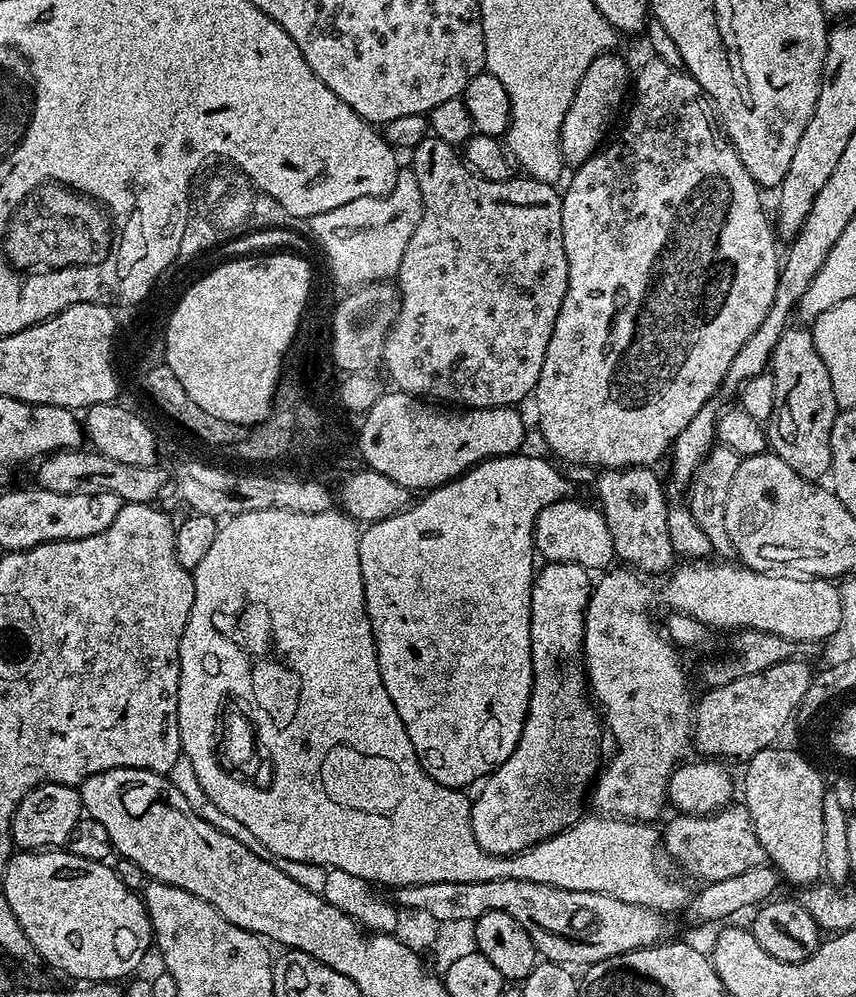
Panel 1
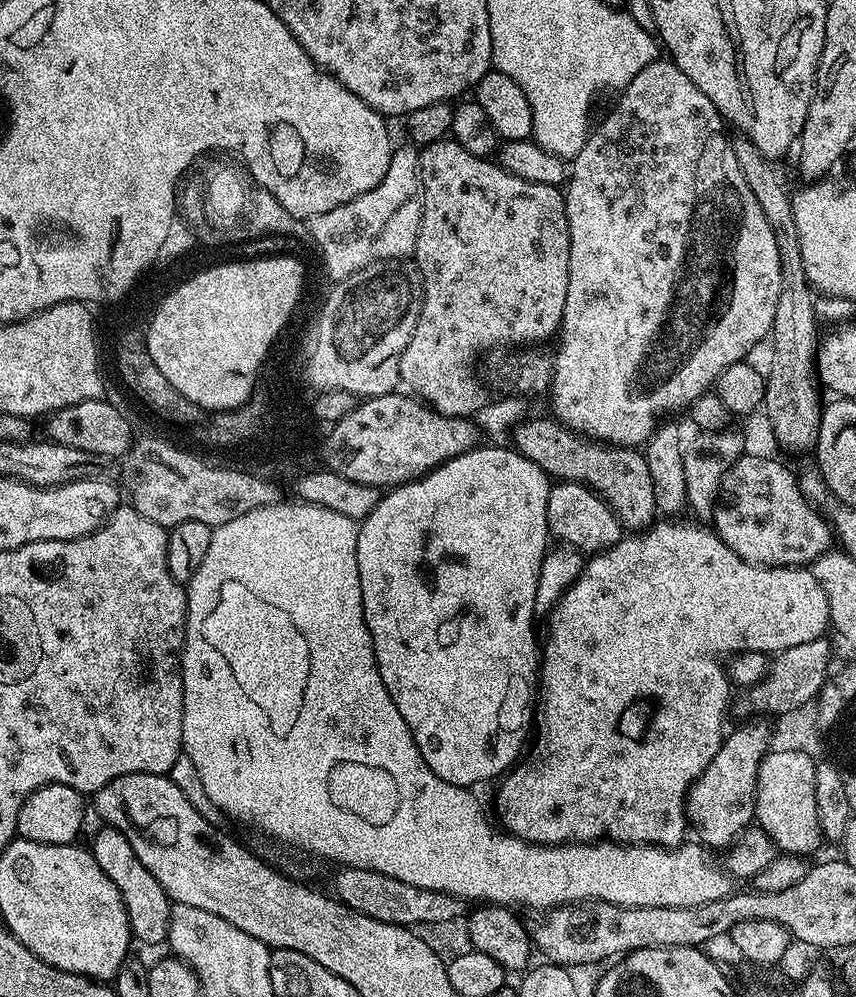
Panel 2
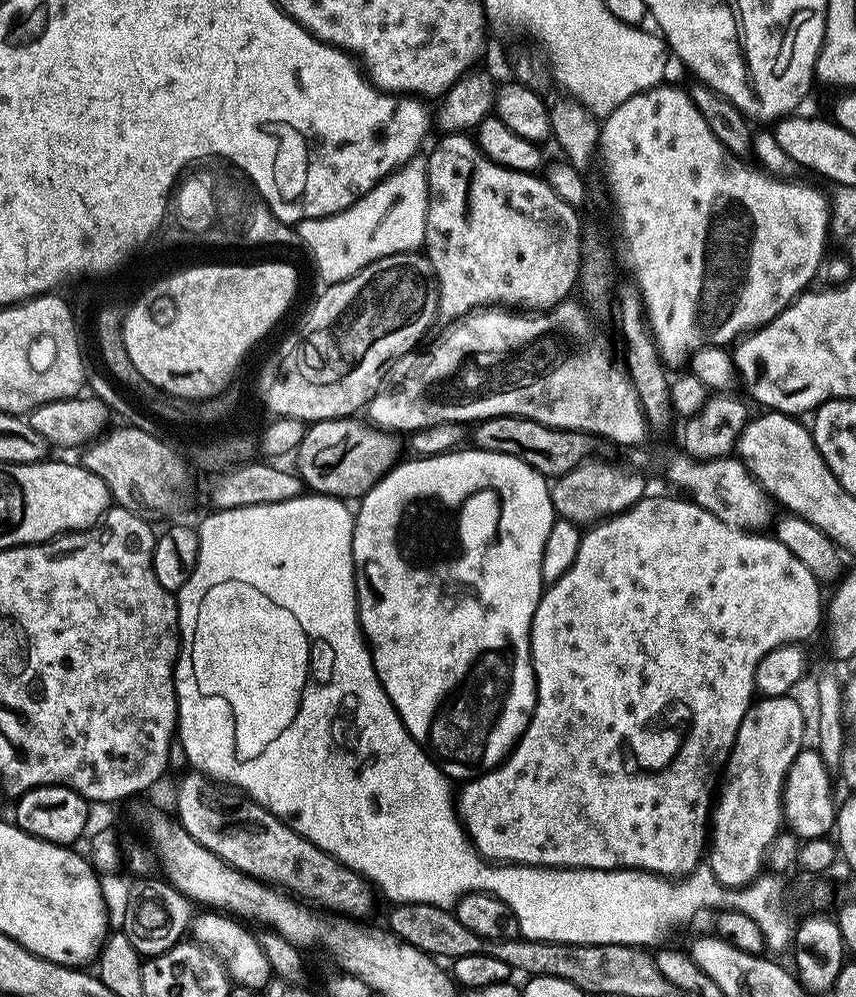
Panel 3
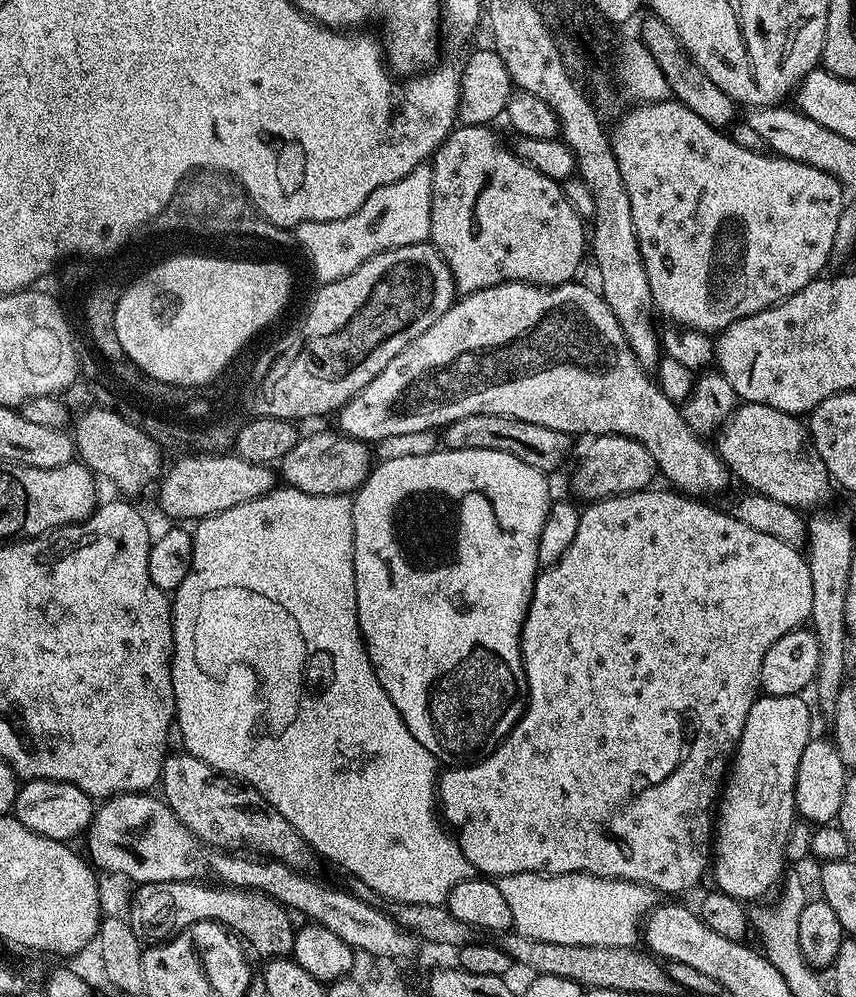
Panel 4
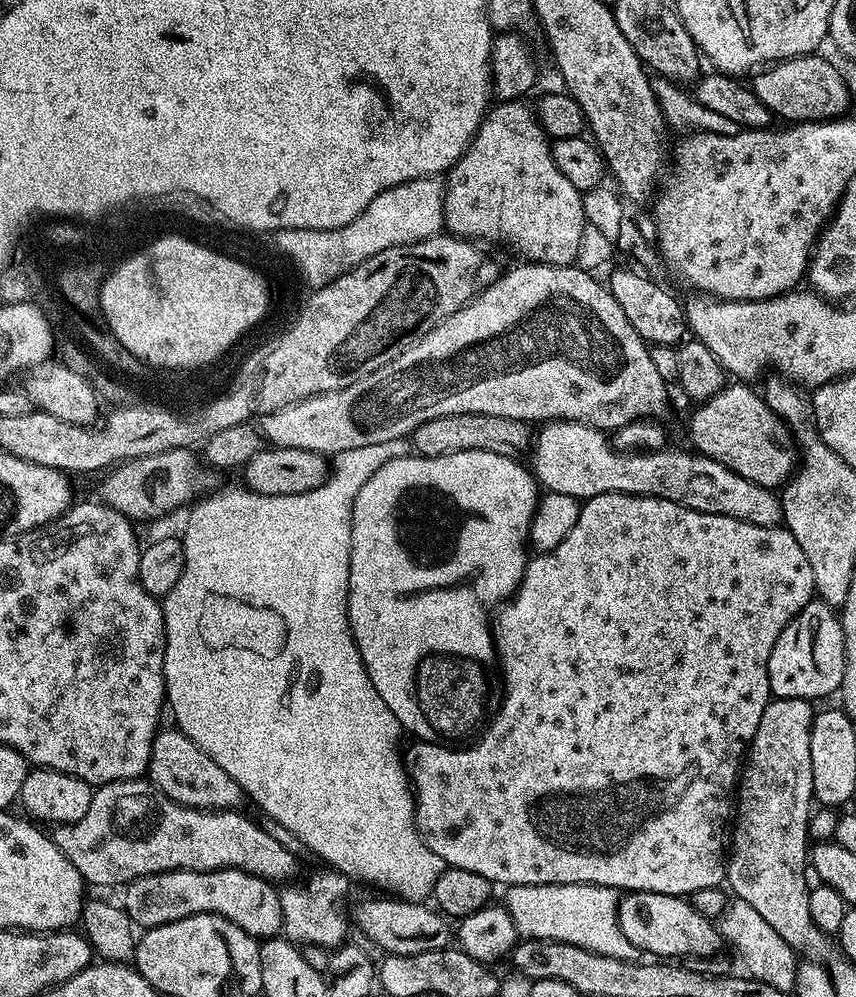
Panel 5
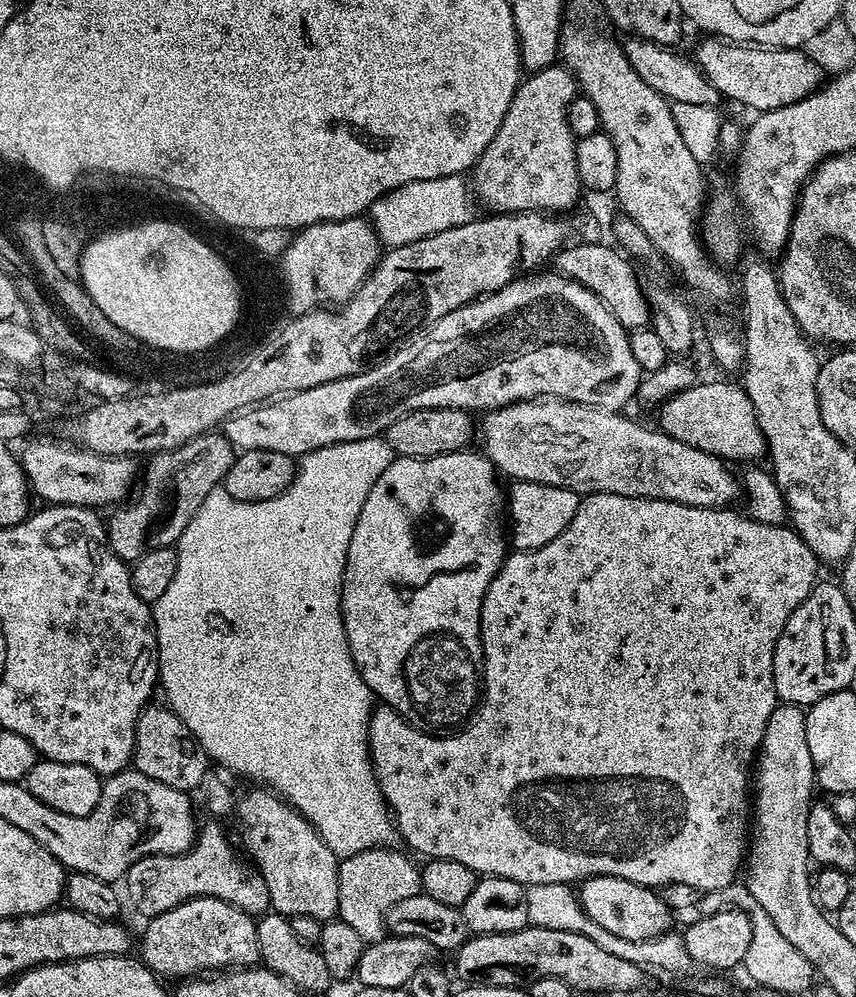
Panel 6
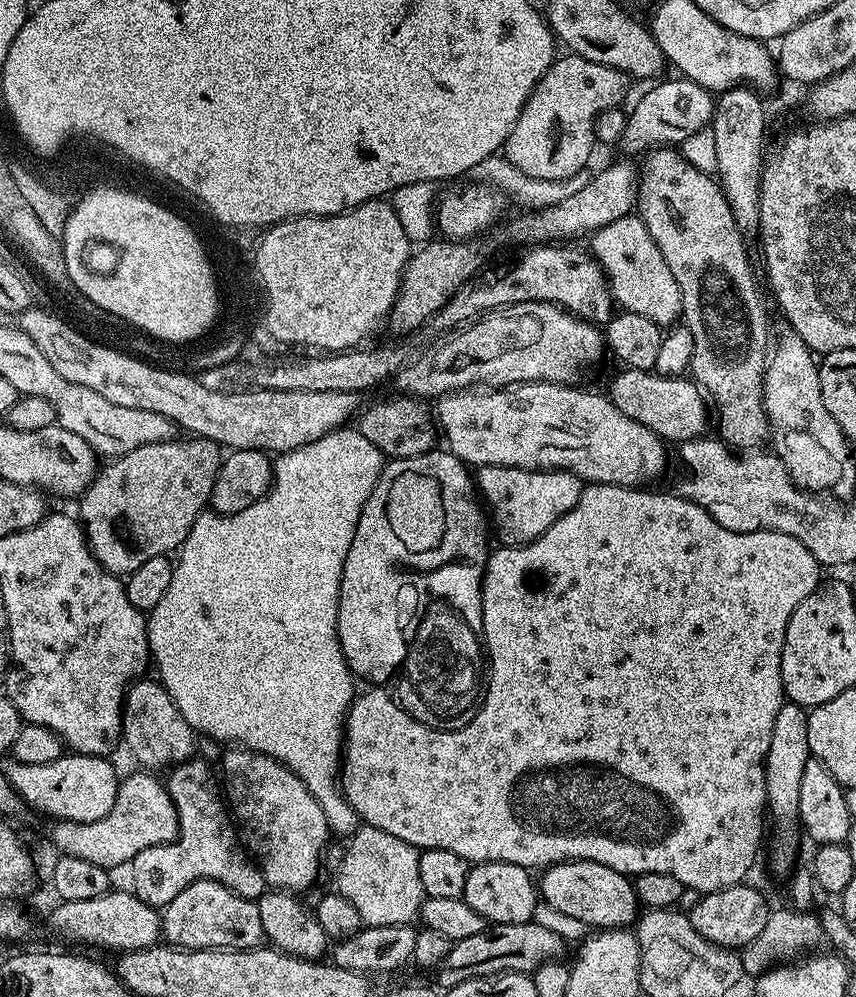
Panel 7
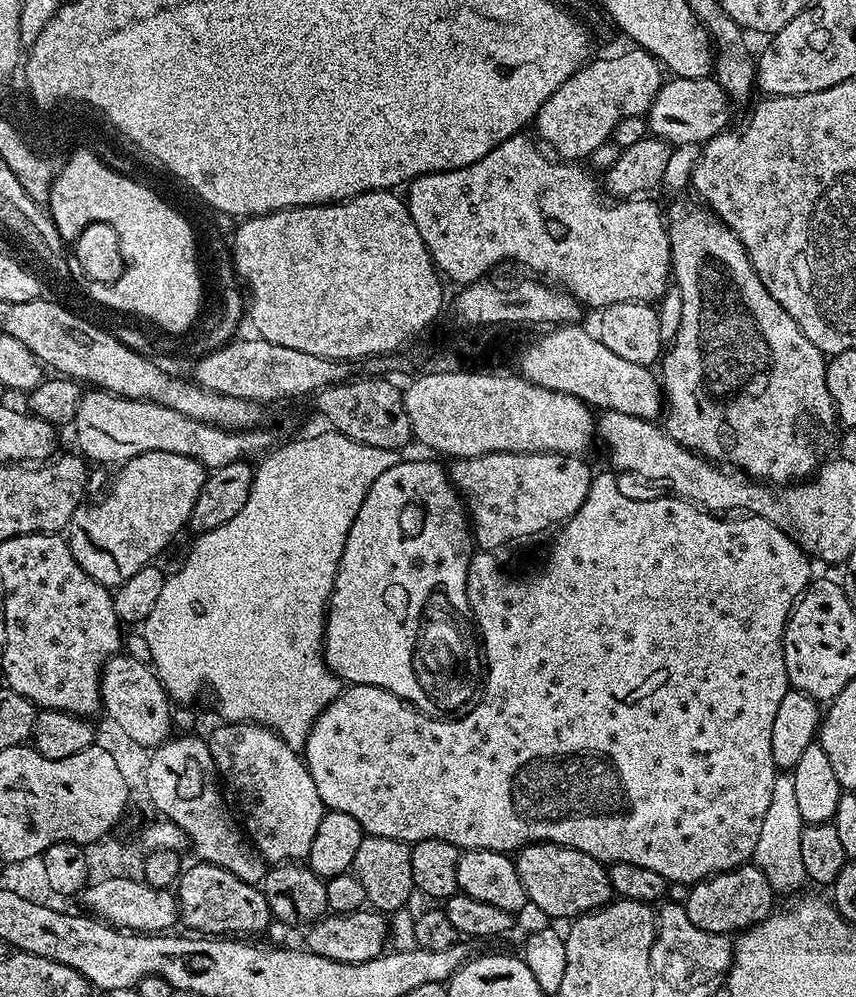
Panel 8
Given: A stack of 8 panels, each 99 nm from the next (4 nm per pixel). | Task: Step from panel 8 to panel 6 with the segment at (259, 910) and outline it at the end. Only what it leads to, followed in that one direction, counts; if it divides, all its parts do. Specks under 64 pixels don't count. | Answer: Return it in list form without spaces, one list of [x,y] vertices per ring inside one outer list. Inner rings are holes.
[[[213,896],[187,900],[145,924],[140,958],[162,978],[178,980],[233,967],[253,967],[260,960],[256,920],[232,903]]]

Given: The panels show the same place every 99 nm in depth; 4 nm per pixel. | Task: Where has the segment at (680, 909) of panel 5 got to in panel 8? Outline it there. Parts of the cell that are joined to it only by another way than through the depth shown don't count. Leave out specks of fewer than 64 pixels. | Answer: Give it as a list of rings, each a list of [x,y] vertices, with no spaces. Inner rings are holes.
[[[541,842],[521,848],[514,859],[531,907],[548,916],[575,918],[585,912],[595,912],[613,899],[608,868],[590,858],[590,854],[582,854],[582,850],[567,848],[565,844]]]

